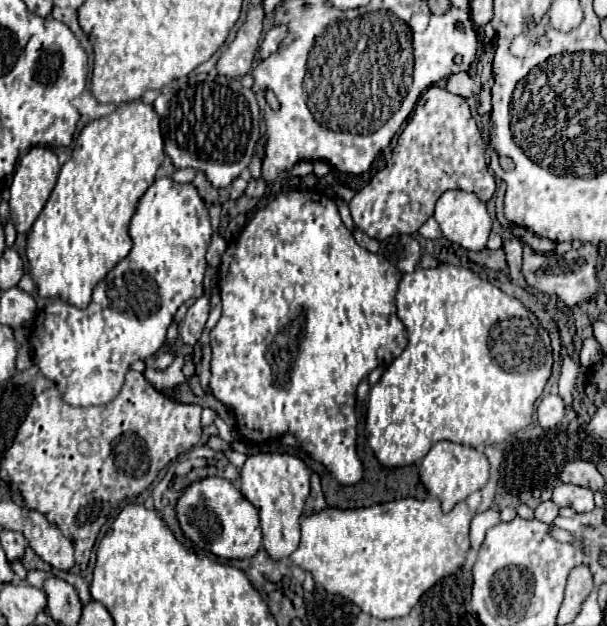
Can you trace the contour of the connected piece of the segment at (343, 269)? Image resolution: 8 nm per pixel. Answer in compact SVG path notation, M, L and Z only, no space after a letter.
M290 191L290 193L280 193L280 195L276 195L276 199L274 199L274 201L270 201L266 207L262 207L262 209L258 209L258 211L254 213L254 217L250 219L250 223L248 223L248 225L244 227L244 231L240 233L240 237L238 237L232 245L228 245L226 253L222 255L222 263L220 263L220 269L218 269L218 281L220 281L218 285L220 285L220 297L222 297L222 315L220 315L218 325L210 331L210 345L212 345L212 361L210 361L210 391L212 391L212 395L214 395L220 403L224 403L228 409L232 409L234 419L236 419L236 433L240 435L240 439L242 439L242 441L244 441L244 435L246 435L246 437L252 437L252 439L254 439L254 437L258 437L260 441L276 441L276 439L280 439L282 435L292 435L292 437L296 437L300 451L304 451L306 455L310 455L316 463L322 463L322 465L328 469L328 473L330 473L330 475L332 475L340 485L356 485L356 483L360 483L360 481L362 481L362 463L360 463L360 459L358 459L358 455L356 455L356 413L354 413L356 387L358 387L358 383L360 383L364 377L368 377L368 375L378 367L378 363L390 363L390 361L394 359L394 355L392 355L392 353L396 353L396 357L398 357L398 355L404 351L406 343L408 343L406 329L404 329L402 321L400 321L400 319L398 319L398 315L396 315L396 301L394 301L400 277L402 277L402 273L400 273L394 265L390 265L384 257L374 255L374 253L368 253L366 249L362 249L362 247L354 241L354 235L344 227L344 223L342 223L342 219L340 219L338 205L336 205L336 203L334 203L334 199L330 199L328 195L322 195L322 193L316 193L316 191Z

